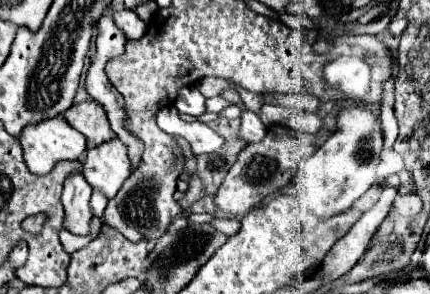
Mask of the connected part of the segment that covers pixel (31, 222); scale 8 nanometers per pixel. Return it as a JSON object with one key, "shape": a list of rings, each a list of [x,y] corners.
{"shape":[[[38,213],[38,215],[30,215],[26,217],[26,221],[22,221],[22,229],[26,229],[32,235],[38,235],[42,231],[42,225],[46,223],[46,213]]]}

